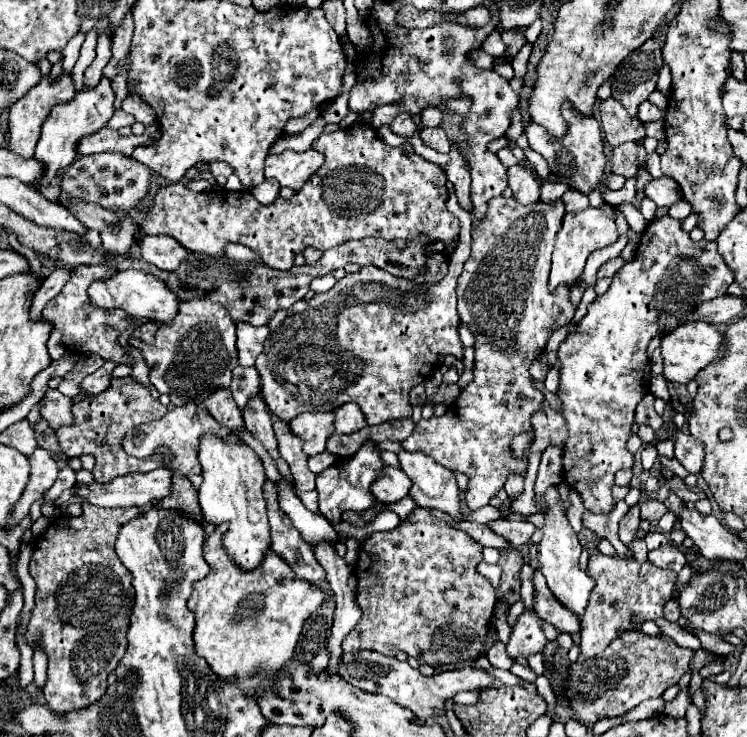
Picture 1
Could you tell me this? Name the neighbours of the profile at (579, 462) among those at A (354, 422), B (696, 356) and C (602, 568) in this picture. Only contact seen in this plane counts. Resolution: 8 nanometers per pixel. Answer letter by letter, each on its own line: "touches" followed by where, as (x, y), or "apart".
A: apart
B: touches (675, 328)
C: apart

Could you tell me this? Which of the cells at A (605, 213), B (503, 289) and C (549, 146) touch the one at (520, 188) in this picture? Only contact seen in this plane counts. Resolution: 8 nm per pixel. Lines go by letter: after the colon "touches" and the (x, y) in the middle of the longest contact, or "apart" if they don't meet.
A: apart
B: touches (524, 203)
C: apart

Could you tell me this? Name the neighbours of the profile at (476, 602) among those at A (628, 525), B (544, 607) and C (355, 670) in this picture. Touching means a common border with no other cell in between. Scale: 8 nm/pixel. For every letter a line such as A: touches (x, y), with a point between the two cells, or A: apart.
A: apart
B: apart
C: touches (370, 650)

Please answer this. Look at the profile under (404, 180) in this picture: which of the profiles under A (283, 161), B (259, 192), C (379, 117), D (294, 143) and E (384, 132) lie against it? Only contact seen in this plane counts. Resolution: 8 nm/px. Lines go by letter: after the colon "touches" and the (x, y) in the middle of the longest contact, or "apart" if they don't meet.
A: touches (317, 170)
B: touches (260, 201)
C: touches (373, 126)
D: touches (316, 139)
E: touches (388, 144)

